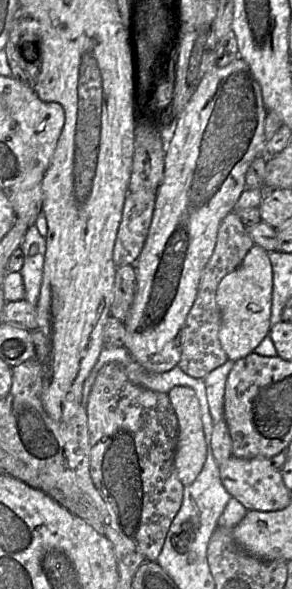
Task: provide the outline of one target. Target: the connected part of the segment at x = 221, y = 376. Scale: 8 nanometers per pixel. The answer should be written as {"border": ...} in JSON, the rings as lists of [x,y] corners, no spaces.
{"border":[[[228,360],[225,364],[211,371],[203,380],[206,386],[206,395],[209,411],[213,422],[224,420],[224,394],[227,377],[235,361]]]}

